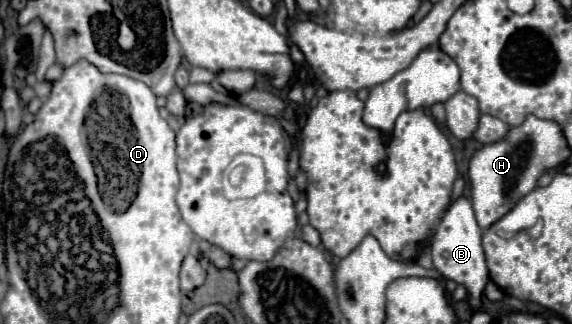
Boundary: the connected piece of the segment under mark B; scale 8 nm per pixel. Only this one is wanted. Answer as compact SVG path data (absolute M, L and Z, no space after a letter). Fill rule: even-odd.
M458 198L448 212L444 214L442 222L438 224L434 238L432 238L432 260L434 268L444 276L454 280L456 284L462 284L468 290L468 302L472 308L482 306L482 296L484 288L488 284L488 268L484 260L484 250L482 250L482 228L478 226L474 218L474 210L468 198Z

